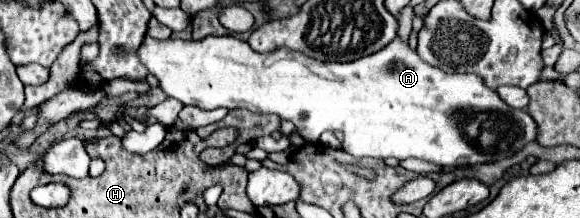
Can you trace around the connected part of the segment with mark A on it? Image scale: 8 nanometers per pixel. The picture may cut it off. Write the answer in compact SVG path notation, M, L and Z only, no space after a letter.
M145 36L143 44L137 48L137 58L143 62L149 74L159 80L161 90L167 96L181 100L183 104L191 104L203 110L215 110L223 106L229 110L245 108L253 114L277 114L283 120L291 120L297 128L297 134L301 134L309 142L317 142L325 130L341 130L344 134L342 149L355 158L419 158L441 168L461 168L495 162L497 156L477 150L463 130L465 120L479 112L501 112L509 114L513 120L517 114L517 124L521 126L521 134L517 136L515 144L517 151L537 140L537 124L525 110L515 112L513 108L509 108L499 98L499 94L495 90L489 90L475 74L445 74L441 68L425 64L417 56L417 52L413 52L408 43L401 42L399 38L395 38L383 50L353 62L321 62L289 48L277 48L269 54L259 54L247 42L235 36L207 36L203 40L155 40L151 36Z

